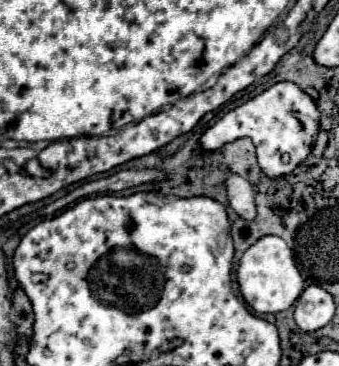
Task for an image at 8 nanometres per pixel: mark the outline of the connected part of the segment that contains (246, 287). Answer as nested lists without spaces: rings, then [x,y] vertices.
[[[266,235],[258,239],[246,253],[240,257],[240,269],[236,273],[240,293],[246,303],[258,313],[278,313],[286,311],[304,291],[304,281],[300,271],[296,269],[290,247],[284,239],[276,235]]]

